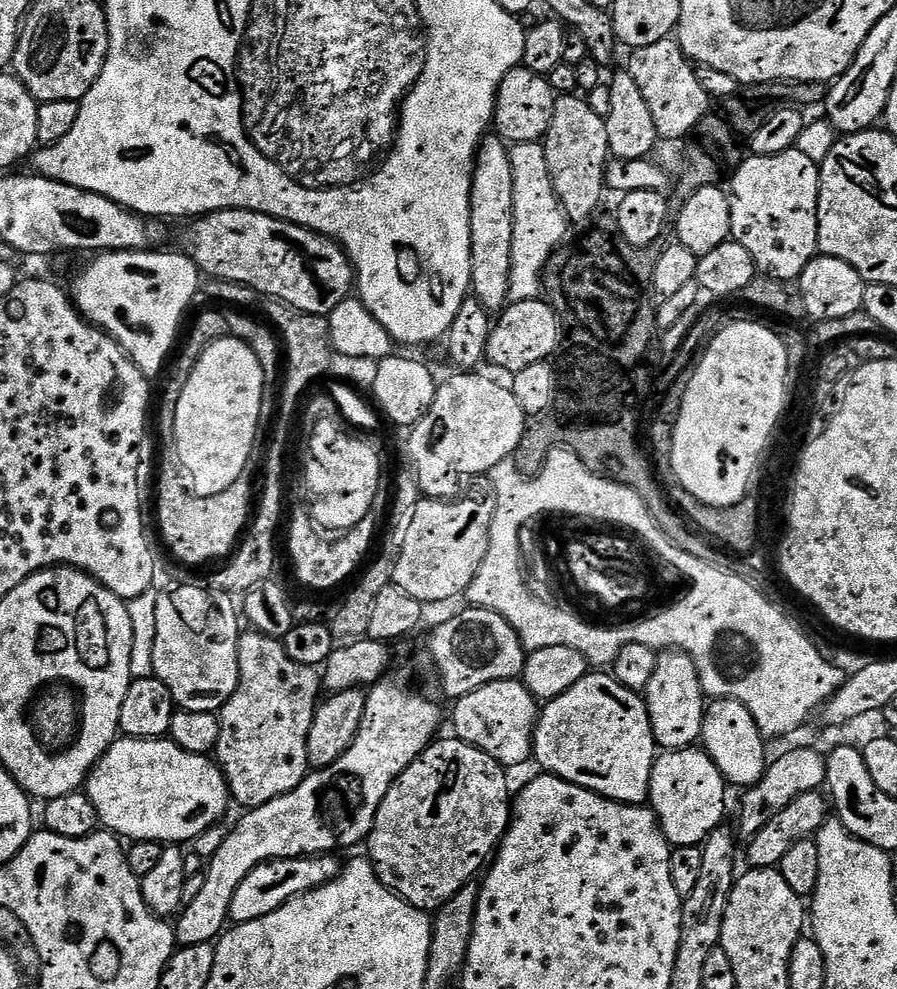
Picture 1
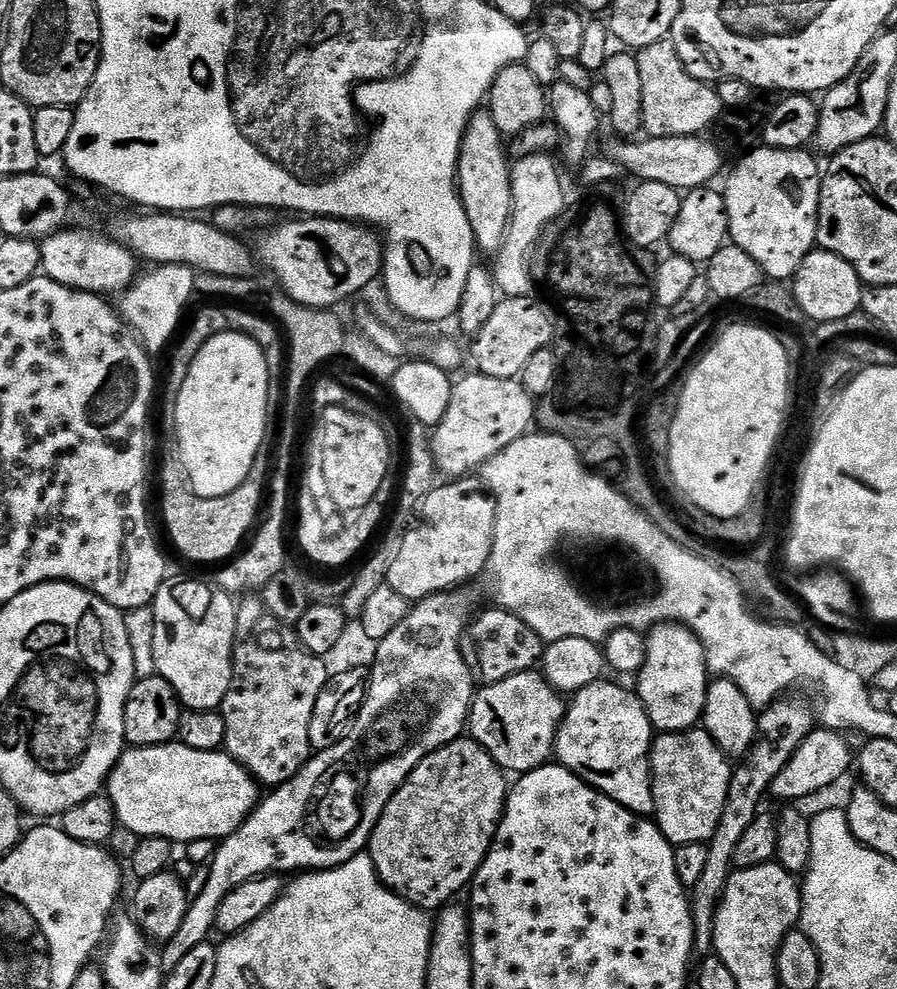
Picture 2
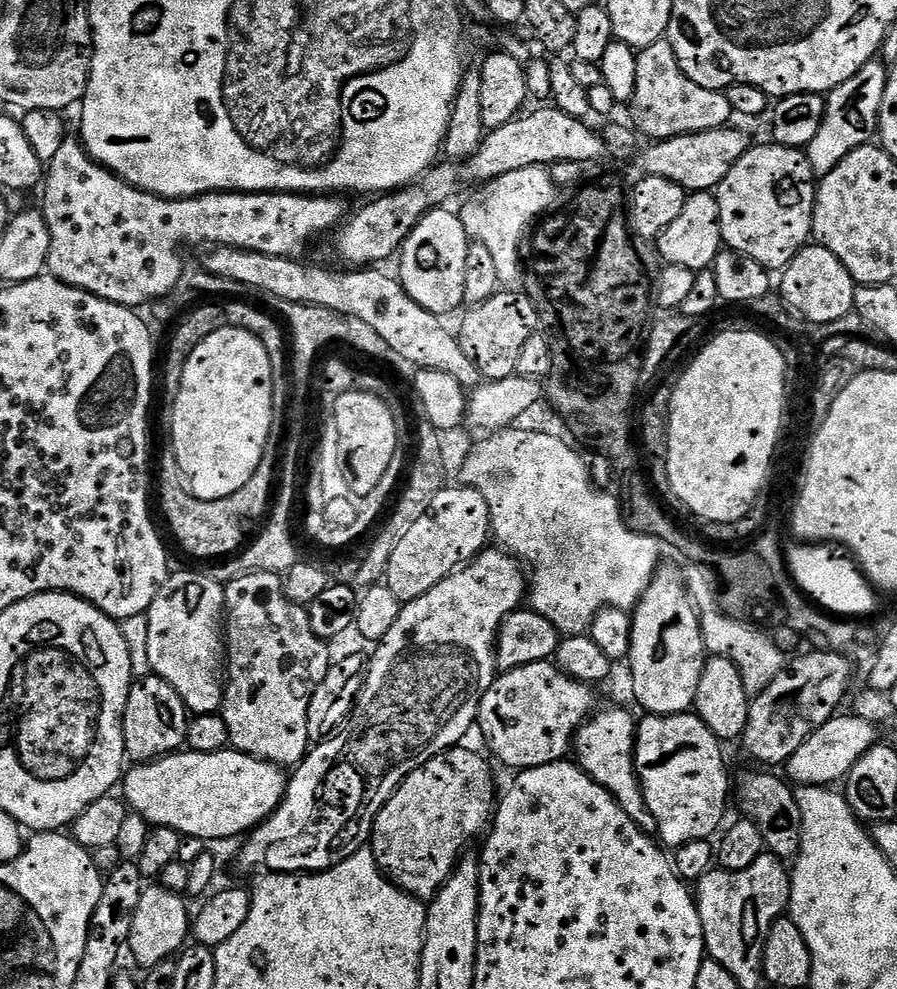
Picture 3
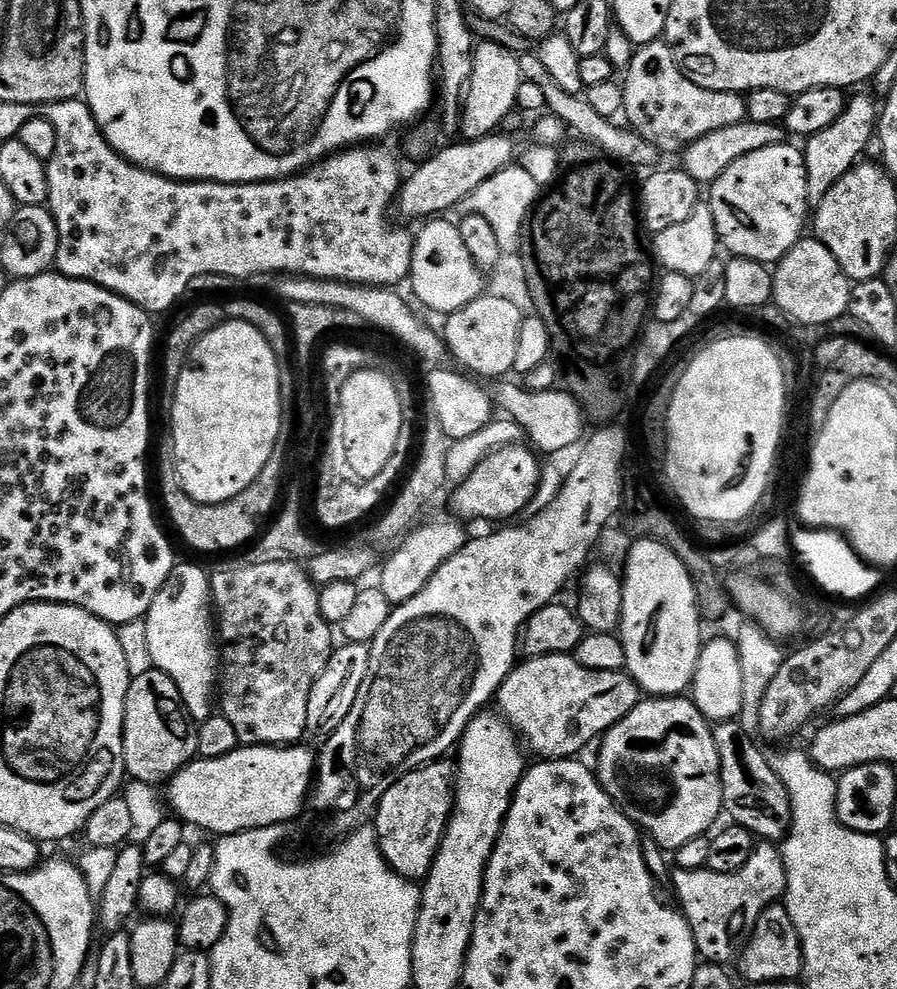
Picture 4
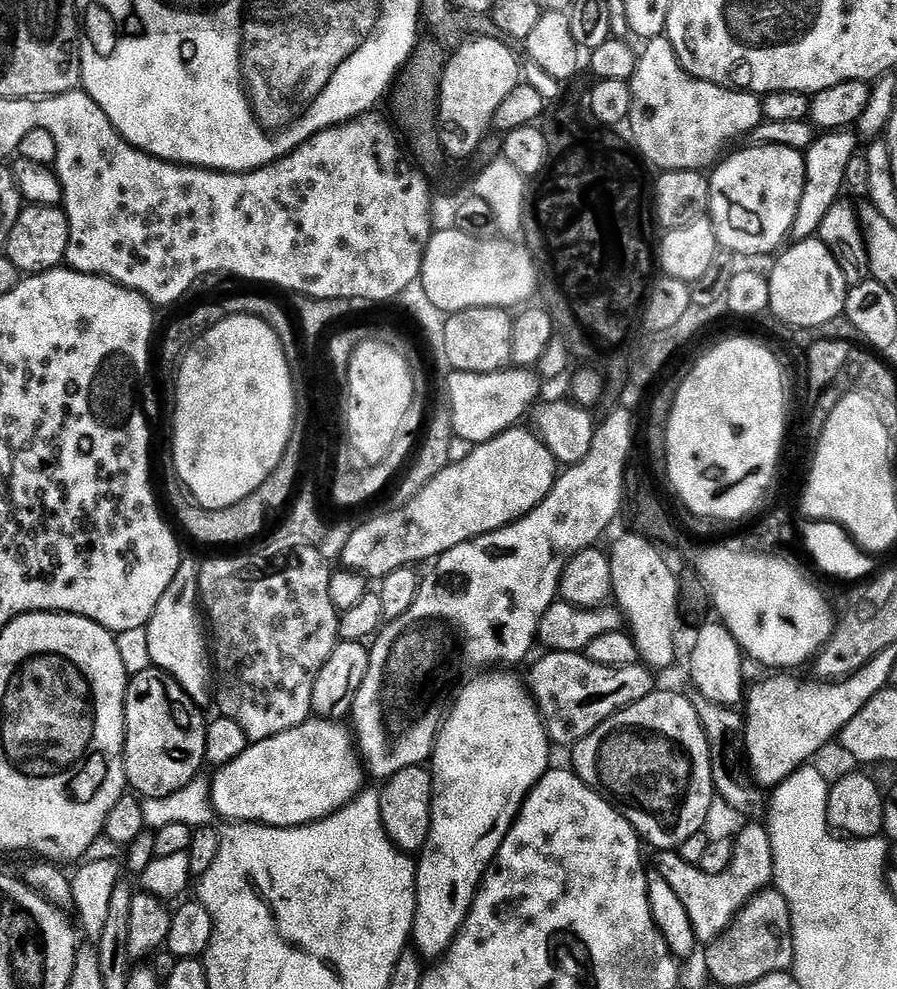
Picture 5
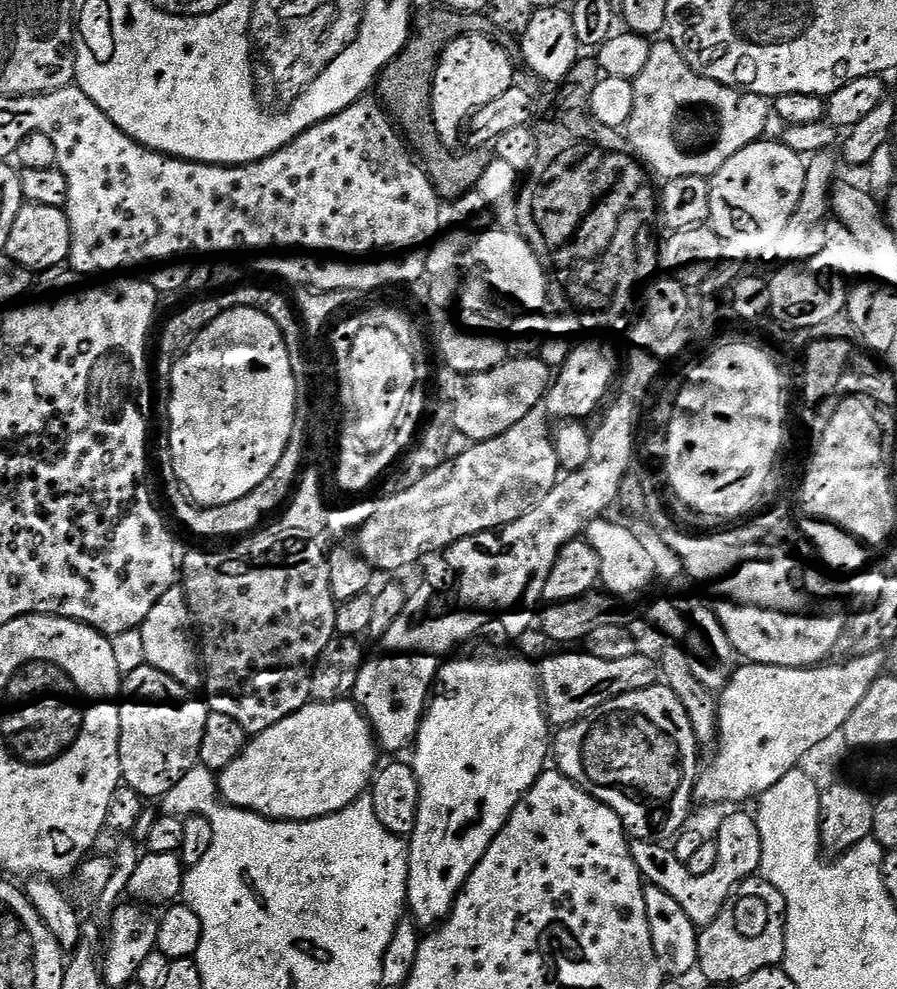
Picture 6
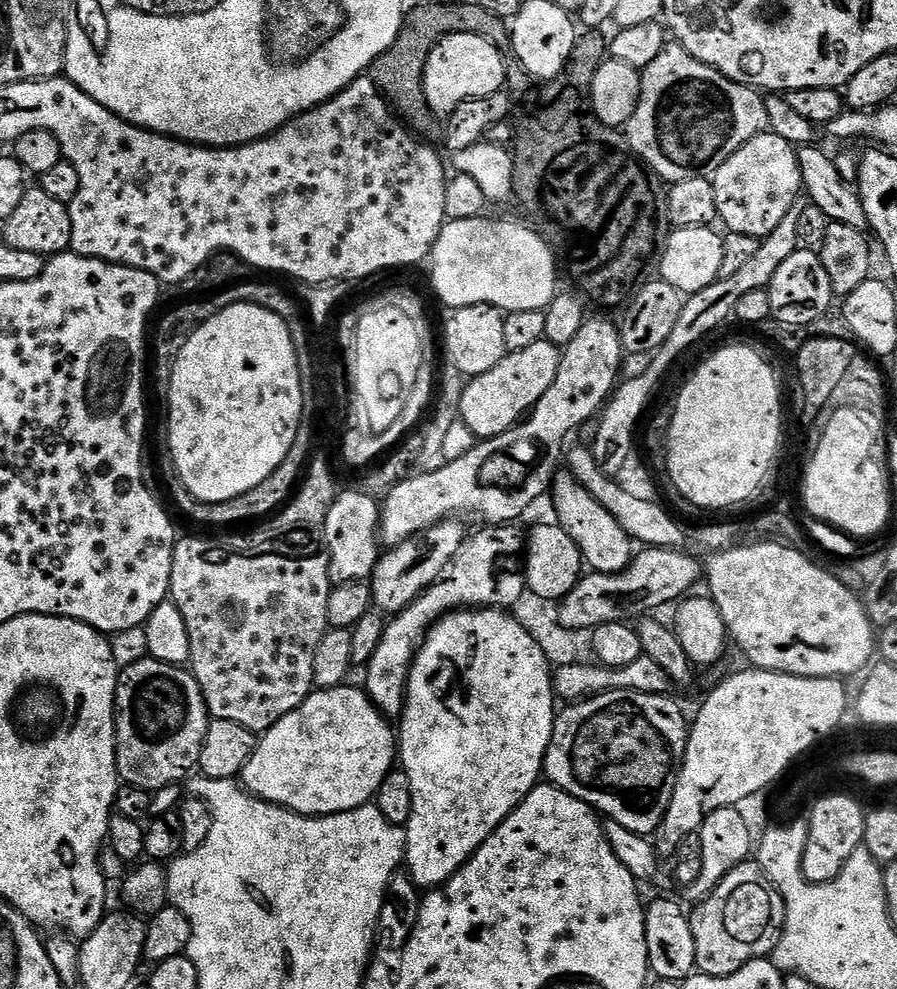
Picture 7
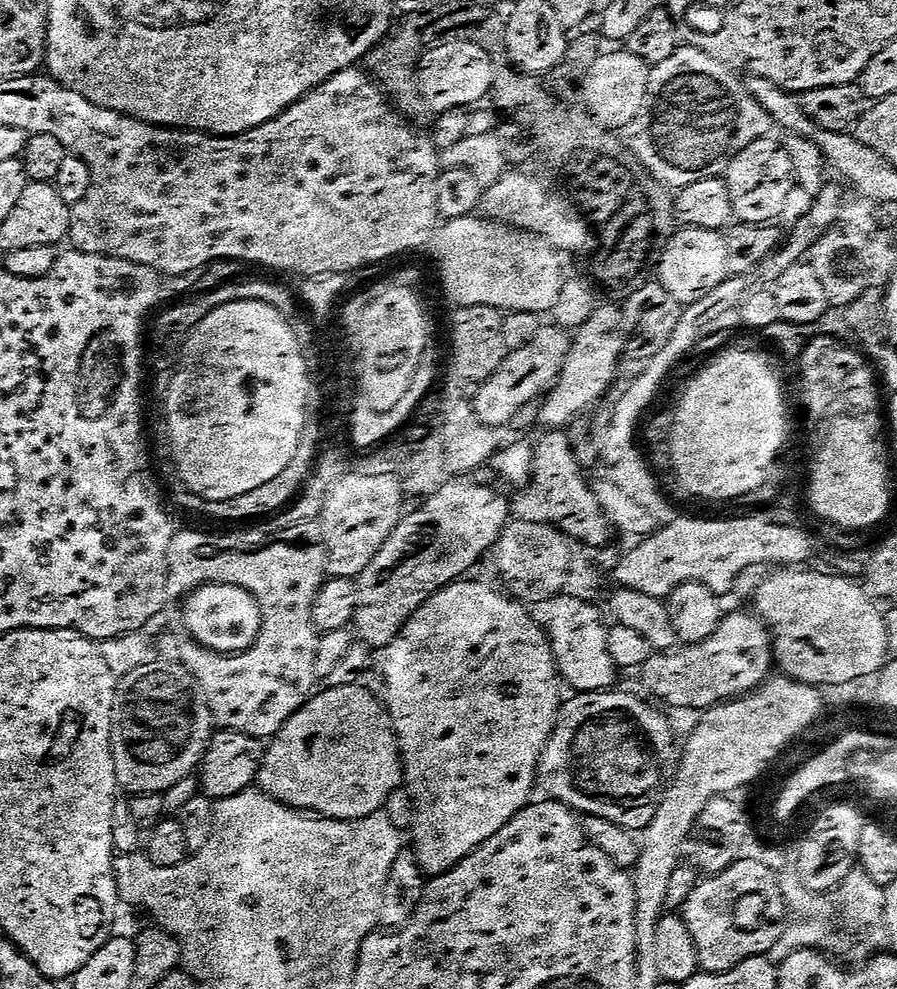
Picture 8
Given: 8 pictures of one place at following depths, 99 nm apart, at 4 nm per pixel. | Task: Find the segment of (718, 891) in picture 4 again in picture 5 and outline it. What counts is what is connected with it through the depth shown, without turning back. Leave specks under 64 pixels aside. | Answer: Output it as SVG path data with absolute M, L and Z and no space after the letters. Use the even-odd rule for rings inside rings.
M752 822L743 827L733 839L734 858L730 866L720 874L720 880L708 880L708 888L704 888L704 900L683 900L686 914L690 914L690 922L694 926L694 934L701 945L707 946L722 935L732 920L760 892L765 891L773 883L772 847L767 827Z

